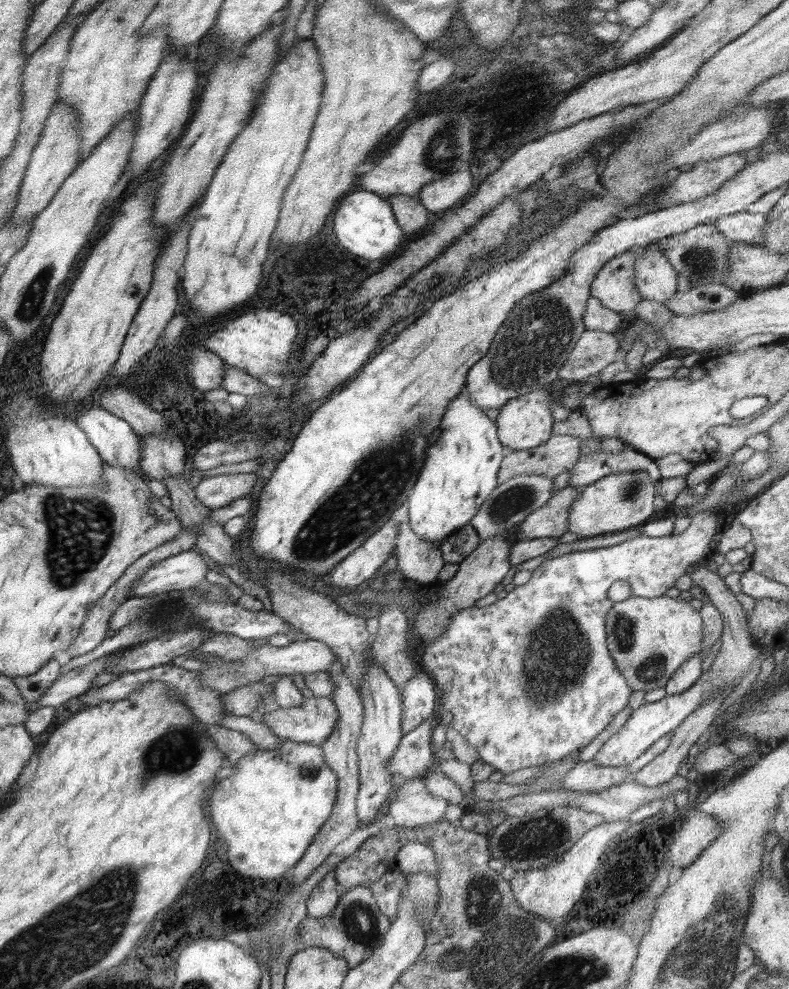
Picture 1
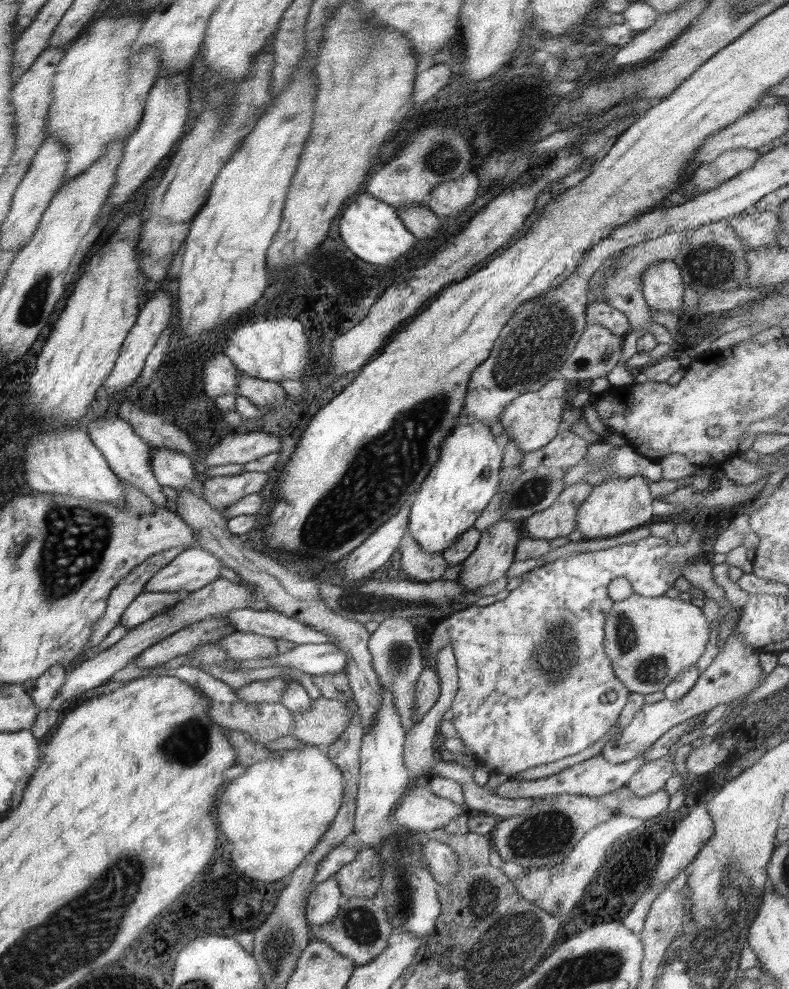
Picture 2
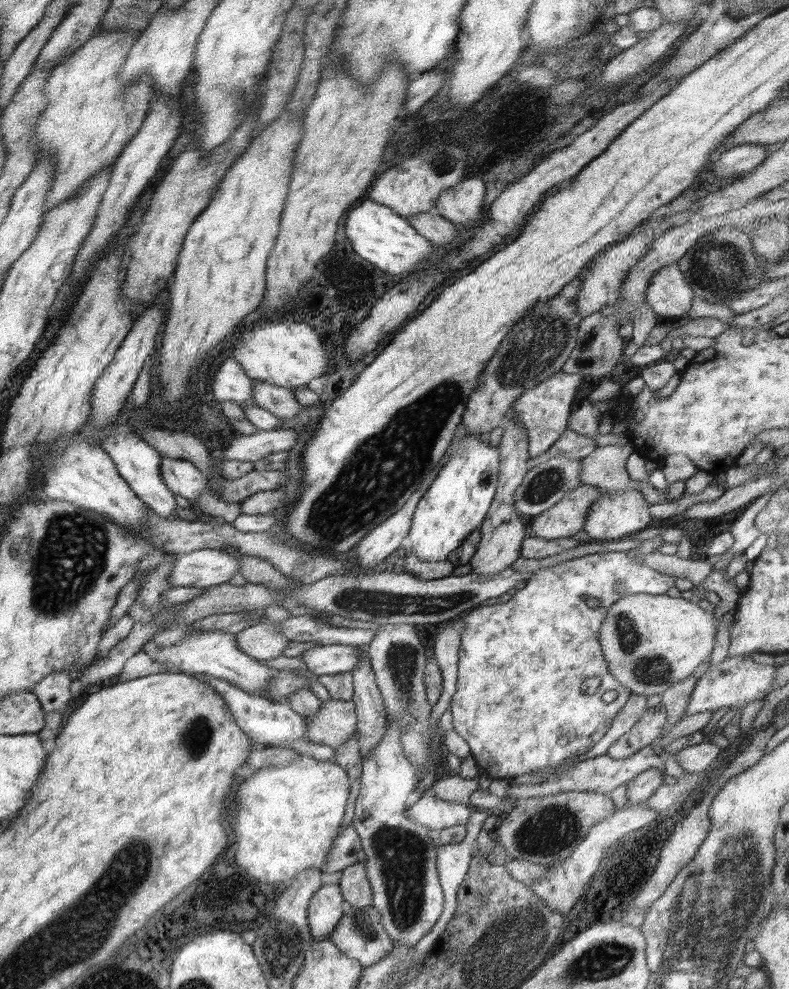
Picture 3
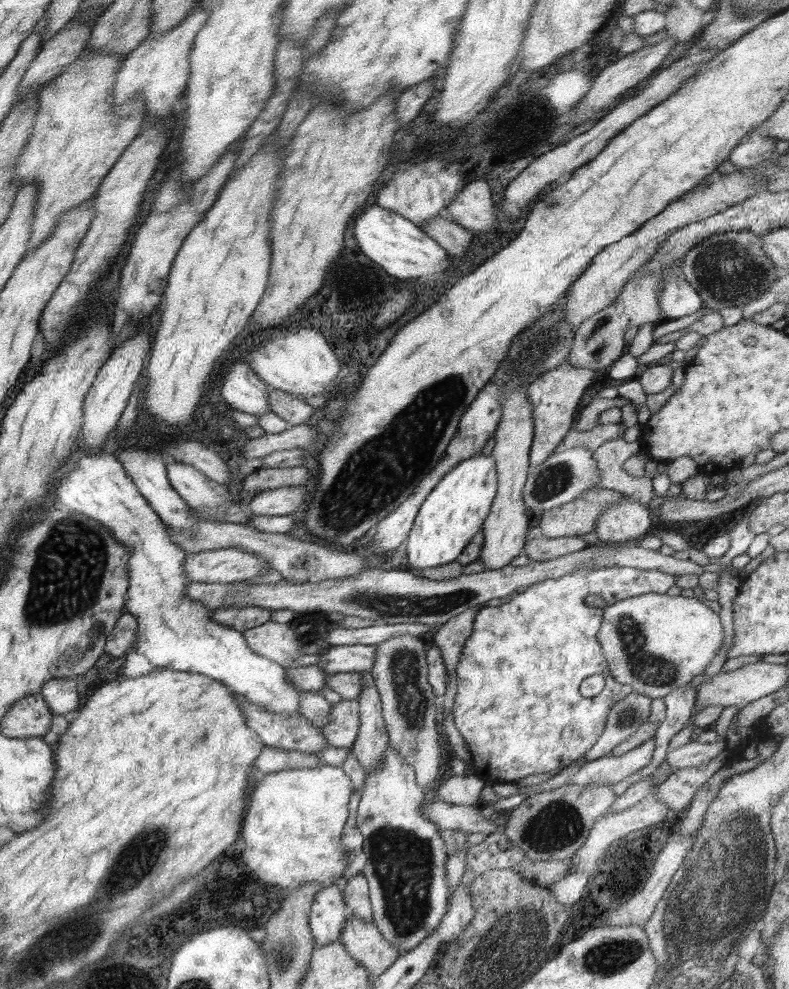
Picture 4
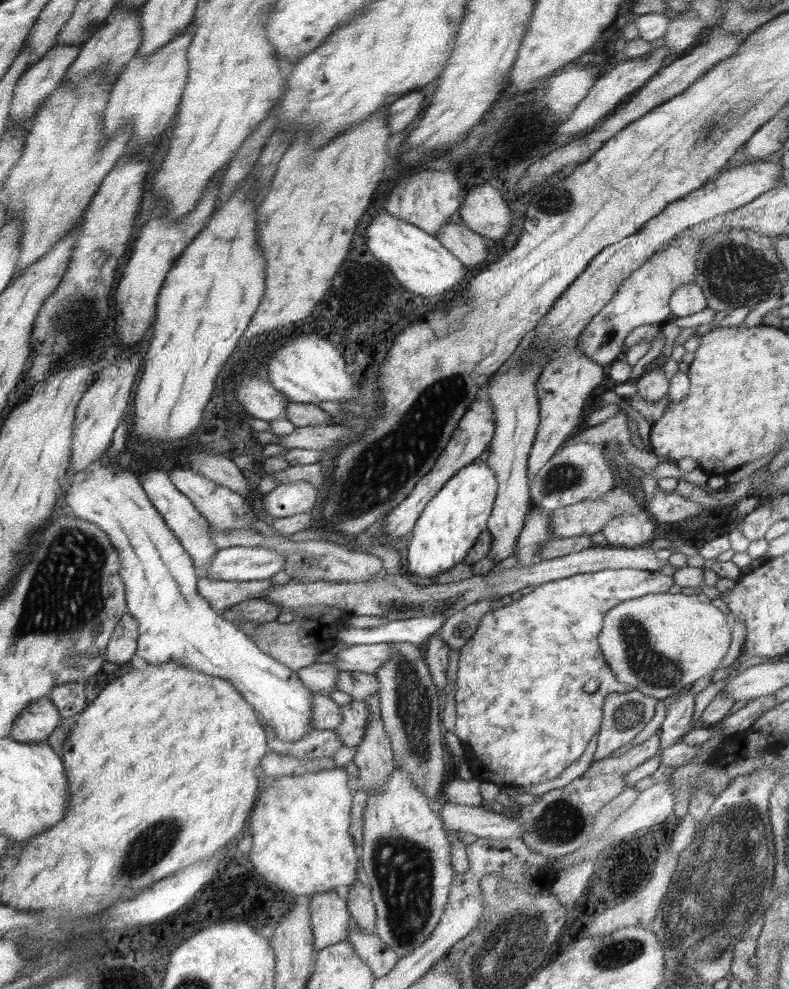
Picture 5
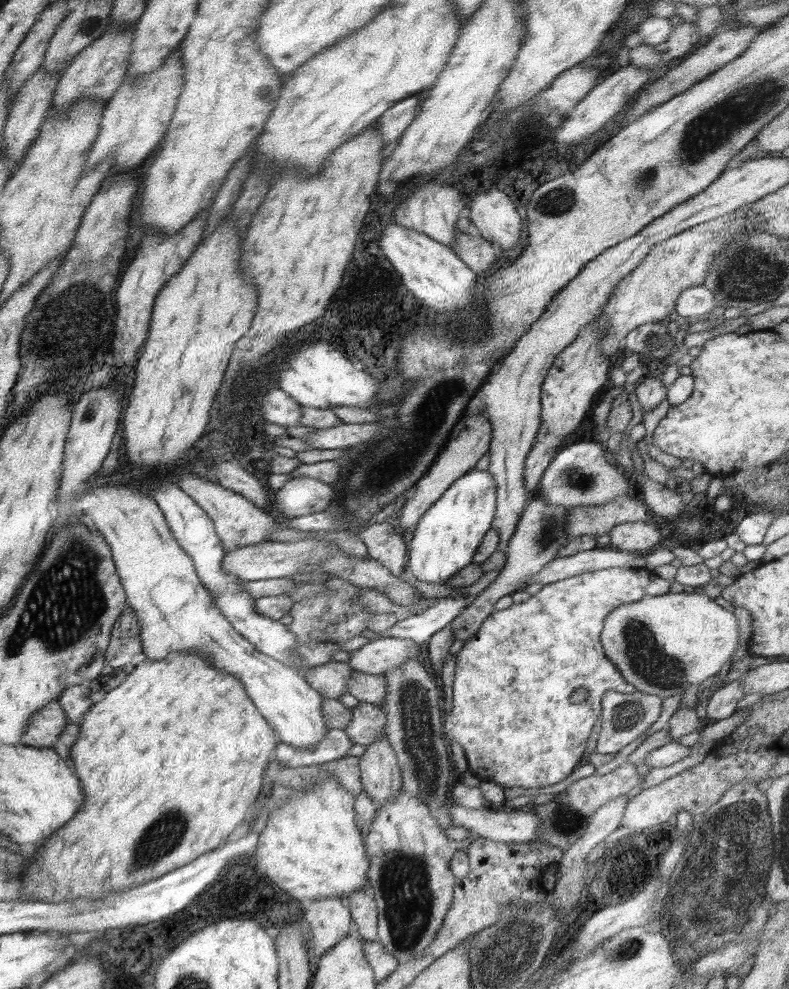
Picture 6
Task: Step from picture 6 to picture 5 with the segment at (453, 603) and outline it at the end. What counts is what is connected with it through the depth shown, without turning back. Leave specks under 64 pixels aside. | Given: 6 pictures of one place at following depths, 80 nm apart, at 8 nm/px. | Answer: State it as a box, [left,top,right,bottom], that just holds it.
[336,612,448,646]

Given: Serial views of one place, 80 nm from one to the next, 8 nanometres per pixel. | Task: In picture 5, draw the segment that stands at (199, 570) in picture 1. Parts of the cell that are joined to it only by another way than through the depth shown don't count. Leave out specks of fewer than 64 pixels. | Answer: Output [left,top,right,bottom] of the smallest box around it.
[208,546,285,580]

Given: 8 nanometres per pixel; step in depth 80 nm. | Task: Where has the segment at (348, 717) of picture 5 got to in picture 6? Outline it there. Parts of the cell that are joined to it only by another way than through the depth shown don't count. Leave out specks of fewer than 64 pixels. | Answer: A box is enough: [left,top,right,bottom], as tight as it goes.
[343,702,386,746]

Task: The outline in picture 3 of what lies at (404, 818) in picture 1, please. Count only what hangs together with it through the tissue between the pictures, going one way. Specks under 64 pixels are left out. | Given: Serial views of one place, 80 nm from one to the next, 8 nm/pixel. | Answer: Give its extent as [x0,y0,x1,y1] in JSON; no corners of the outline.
[407,793,472,830]

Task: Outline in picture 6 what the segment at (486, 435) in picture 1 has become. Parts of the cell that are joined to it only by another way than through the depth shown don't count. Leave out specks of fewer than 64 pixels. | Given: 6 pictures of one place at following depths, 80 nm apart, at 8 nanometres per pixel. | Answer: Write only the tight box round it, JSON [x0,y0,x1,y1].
[407,470,496,585]

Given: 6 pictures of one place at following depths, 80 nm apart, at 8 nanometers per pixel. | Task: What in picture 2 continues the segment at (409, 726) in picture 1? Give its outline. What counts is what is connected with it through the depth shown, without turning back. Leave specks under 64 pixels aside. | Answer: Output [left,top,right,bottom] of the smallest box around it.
[412,667,440,721]

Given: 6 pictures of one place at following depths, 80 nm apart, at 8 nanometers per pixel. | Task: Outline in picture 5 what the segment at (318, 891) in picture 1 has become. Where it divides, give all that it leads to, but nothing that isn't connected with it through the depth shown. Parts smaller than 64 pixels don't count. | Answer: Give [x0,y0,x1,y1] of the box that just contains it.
[309,891,353,952]

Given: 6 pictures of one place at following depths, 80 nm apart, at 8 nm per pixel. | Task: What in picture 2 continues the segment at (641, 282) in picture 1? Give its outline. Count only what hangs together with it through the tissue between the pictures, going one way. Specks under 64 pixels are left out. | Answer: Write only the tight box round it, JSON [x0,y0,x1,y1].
[643,260,684,312]

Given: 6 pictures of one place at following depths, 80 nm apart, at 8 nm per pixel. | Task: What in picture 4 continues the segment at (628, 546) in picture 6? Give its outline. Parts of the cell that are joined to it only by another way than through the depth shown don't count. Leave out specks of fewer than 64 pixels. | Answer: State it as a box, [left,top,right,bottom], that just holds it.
[594,497,656,544]

